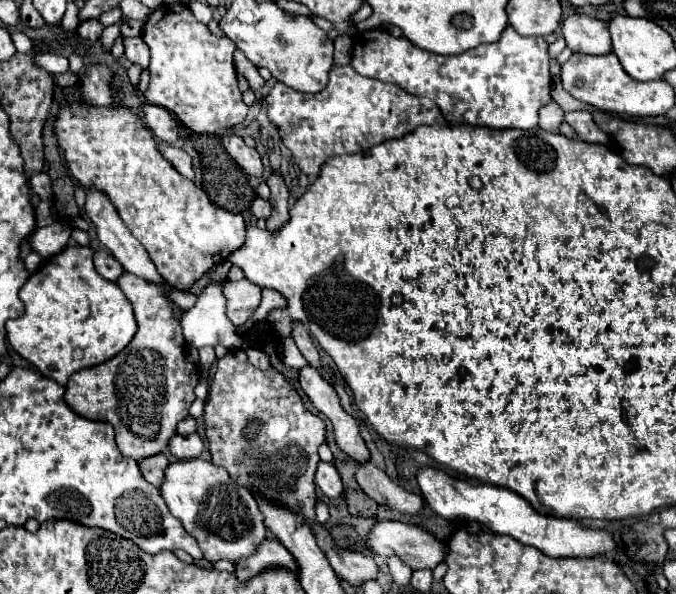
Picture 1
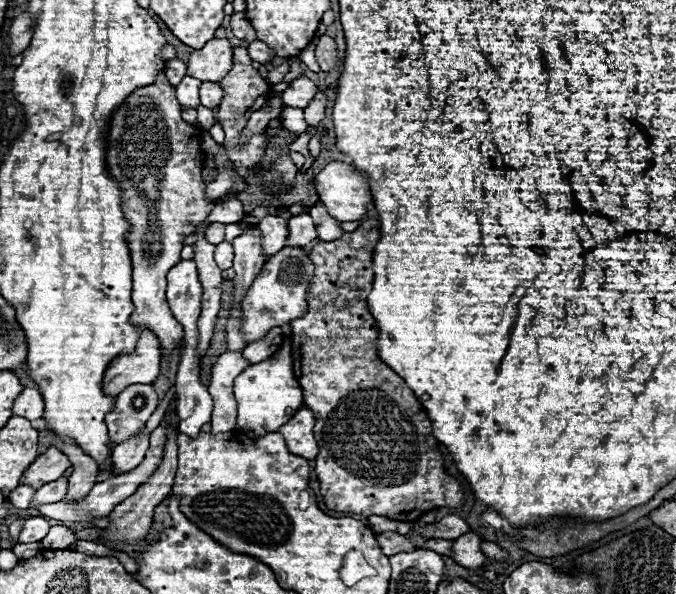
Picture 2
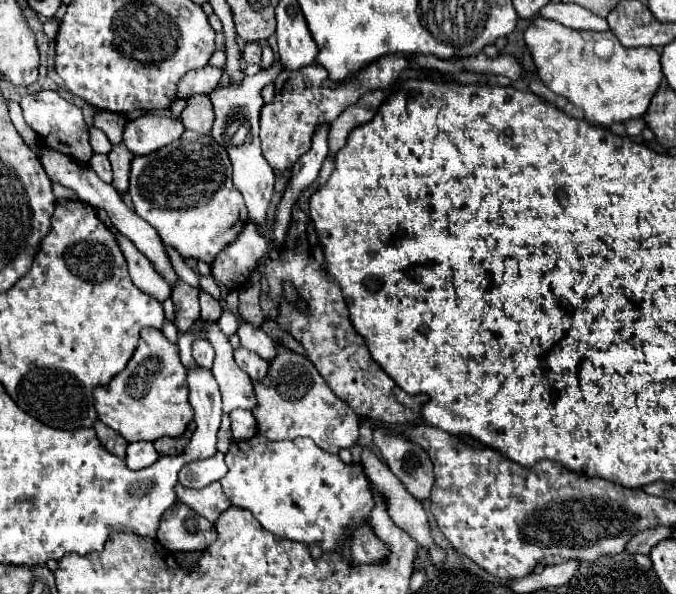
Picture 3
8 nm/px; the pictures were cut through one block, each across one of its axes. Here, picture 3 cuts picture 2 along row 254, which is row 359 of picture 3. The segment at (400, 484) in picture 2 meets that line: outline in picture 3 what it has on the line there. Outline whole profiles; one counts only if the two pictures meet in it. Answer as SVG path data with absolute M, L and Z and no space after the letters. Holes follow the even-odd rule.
M302 210L294 212L294 218L288 226L286 242L278 256L268 260L260 272L266 276L268 294L280 310L278 326L304 346L310 362L314 362L322 378L340 400L344 400L358 416L374 420L380 418L378 422L384 424L412 424L420 418L420 408L426 402L426 396L412 396L404 392L372 360L364 338L350 324L348 308L342 298L340 286L332 278L328 278L322 246L316 236L314 224ZM284 282L290 282L298 290L298 296L308 304L308 312L298 310L288 300L278 302L280 298L284 298Z

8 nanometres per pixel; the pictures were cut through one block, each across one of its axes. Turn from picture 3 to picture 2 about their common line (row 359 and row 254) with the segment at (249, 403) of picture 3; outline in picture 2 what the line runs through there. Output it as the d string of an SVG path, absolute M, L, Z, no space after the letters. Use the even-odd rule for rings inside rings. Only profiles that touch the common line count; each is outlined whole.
M220 242L220 244L216 246L214 258L216 258L216 262L218 262L218 266L220 266L222 270L226 270L226 268L232 268L232 258L234 258L232 244L230 244L230 242Z

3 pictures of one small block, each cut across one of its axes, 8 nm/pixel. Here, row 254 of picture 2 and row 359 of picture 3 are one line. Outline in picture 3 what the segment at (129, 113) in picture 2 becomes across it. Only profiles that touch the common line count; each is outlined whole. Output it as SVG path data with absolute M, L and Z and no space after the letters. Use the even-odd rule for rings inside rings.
M144 328L140 332L138 350L128 366L116 374L108 386L98 386L94 390L94 406L98 418L120 432L128 442L154 442L164 436L182 436L194 412L188 404L186 368L180 362L178 346L168 342L160 330Z

